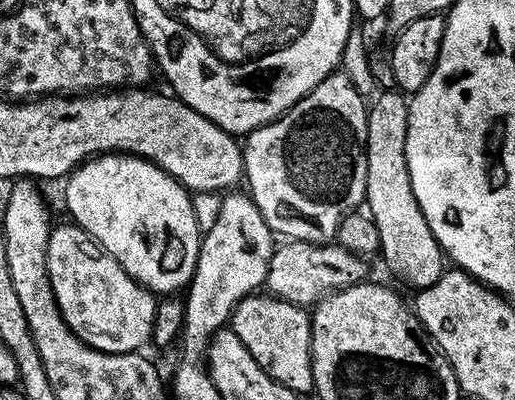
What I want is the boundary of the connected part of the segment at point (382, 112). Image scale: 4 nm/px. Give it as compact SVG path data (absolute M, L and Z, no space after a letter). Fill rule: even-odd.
M398 91L381 92L367 110L365 206L380 234L381 260L411 290L427 289L446 269L446 257L412 192L407 165L407 98Z

